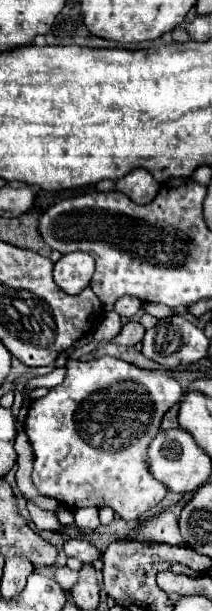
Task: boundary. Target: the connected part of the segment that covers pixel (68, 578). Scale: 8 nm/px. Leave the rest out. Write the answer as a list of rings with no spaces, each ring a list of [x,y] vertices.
[[[63,566],[63,568],[57,568],[57,570],[55,570],[55,578],[57,578],[57,582],[61,584],[61,588],[69,592],[69,590],[73,588],[73,584],[77,582],[77,572],[73,572],[73,570],[69,570],[67,566]]]

